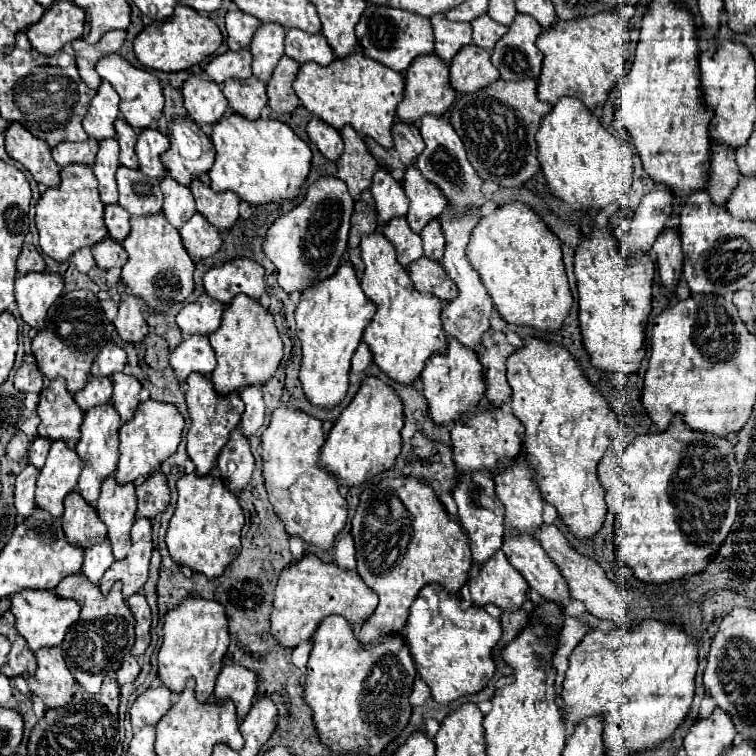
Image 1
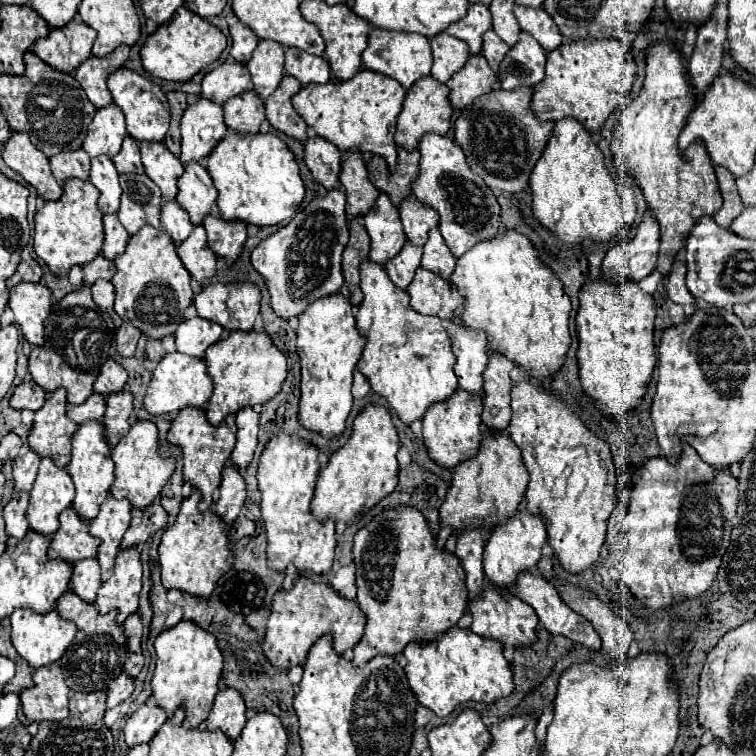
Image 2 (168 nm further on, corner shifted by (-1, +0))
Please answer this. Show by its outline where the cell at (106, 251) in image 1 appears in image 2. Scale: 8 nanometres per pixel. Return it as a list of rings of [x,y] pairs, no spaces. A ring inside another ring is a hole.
[[[99,255],[89,265],[83,265],[83,285],[93,285],[97,279],[111,281],[113,273],[115,273],[115,263]]]

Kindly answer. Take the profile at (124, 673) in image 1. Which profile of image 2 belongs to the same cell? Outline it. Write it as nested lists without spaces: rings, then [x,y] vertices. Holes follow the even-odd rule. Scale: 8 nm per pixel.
[[[119,675],[111,685],[109,685],[109,691],[107,691],[107,709],[115,707],[115,705],[121,705],[123,701],[127,701],[133,693],[133,685],[135,681],[127,675]]]

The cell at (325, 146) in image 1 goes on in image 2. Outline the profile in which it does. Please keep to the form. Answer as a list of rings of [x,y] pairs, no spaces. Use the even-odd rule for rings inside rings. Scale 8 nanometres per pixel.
[[[309,137],[305,143],[305,157],[307,169],[311,171],[313,179],[323,185],[327,191],[339,189],[339,171],[341,171],[341,153],[323,137]]]

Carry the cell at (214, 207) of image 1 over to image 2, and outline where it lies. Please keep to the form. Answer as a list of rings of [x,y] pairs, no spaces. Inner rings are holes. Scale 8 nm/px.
[[[205,217],[203,223],[205,231],[207,231],[207,243],[209,249],[217,255],[217,259],[223,259],[227,265],[235,263],[235,259],[239,259],[243,245],[247,241],[247,233],[245,233],[245,225],[241,221],[223,221],[221,217]]]

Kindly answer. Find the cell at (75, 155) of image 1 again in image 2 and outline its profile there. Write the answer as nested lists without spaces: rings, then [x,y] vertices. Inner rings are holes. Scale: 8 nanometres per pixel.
[[[83,149],[65,151],[65,153],[53,155],[49,159],[51,173],[59,183],[63,183],[67,179],[75,179],[75,177],[85,181],[89,177],[89,163],[91,163],[91,159]]]

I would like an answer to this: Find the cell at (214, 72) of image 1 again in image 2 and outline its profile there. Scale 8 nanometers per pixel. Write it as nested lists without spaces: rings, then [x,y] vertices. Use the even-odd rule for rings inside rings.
[[[229,61],[203,77],[201,97],[223,105],[227,99],[251,89],[253,89],[253,83],[251,83],[247,67],[241,63]]]

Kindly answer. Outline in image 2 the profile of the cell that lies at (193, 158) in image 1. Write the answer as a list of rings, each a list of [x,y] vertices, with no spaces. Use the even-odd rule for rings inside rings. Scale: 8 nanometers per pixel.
[[[199,163],[185,165],[185,173],[179,179],[177,203],[189,213],[193,225],[203,225],[205,217],[213,211],[217,201],[217,189],[209,179],[207,169]]]

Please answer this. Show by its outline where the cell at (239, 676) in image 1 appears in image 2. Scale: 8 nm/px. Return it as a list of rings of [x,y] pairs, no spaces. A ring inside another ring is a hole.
[[[227,687],[225,691],[217,693],[215,697],[215,703],[213,703],[213,709],[207,717],[207,729],[213,731],[213,729],[221,729],[225,731],[225,735],[235,741],[243,727],[245,727],[245,703],[243,703],[243,697],[241,693],[237,693],[237,689],[231,689]]]

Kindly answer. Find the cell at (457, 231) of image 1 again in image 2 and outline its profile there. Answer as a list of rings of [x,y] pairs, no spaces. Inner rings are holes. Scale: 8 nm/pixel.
[[[461,317],[451,321],[453,353],[457,355],[455,375],[459,389],[481,397],[483,395],[483,371],[487,367],[487,339],[485,333],[469,331],[461,327]]]

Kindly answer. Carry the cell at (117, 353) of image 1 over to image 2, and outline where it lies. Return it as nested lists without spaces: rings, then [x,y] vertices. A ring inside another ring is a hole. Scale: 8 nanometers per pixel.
[[[109,359],[103,367],[101,373],[93,385],[93,393],[99,395],[111,395],[111,393],[121,393],[127,383],[127,373],[121,365],[117,365],[113,359]]]

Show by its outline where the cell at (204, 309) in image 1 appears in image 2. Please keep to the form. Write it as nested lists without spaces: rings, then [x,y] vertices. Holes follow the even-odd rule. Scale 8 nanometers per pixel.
[[[201,317],[183,321],[175,331],[175,345],[179,353],[193,355],[197,359],[205,357],[207,347],[215,345],[223,335],[221,325],[213,321],[205,321]]]

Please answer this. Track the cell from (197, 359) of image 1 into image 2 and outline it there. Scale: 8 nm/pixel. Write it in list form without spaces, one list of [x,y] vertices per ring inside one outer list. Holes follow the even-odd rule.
[[[167,353],[159,365],[153,371],[147,395],[145,395],[145,409],[151,415],[175,415],[185,407],[195,407],[195,409],[205,409],[207,401],[211,397],[211,389],[213,389],[213,381],[205,371],[205,361],[191,357],[191,355],[183,355],[183,353]]]

